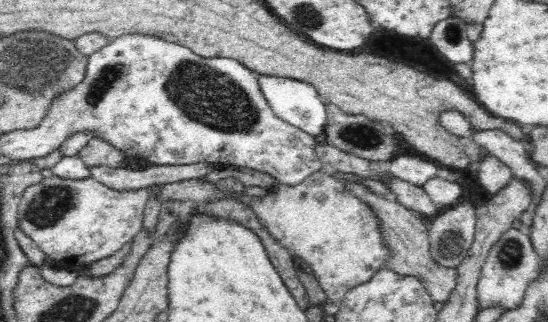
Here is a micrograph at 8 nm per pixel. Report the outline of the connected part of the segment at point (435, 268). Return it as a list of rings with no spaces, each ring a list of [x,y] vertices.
[[[341,179],[341,181],[347,184],[347,188],[351,188],[351,192],[355,192],[355,195],[367,200],[367,203],[374,208],[374,212],[378,214],[378,218],[382,222],[381,225],[383,225],[385,241],[393,249],[393,258],[385,264],[386,268],[401,276],[412,276],[418,285],[424,287],[425,292],[434,301],[445,302],[451,289],[455,286],[456,269],[448,269],[435,261],[430,251],[429,227],[421,220],[419,214],[405,208],[405,206],[401,206],[397,201],[388,201],[375,195],[361,183],[351,182],[346,179]]]

